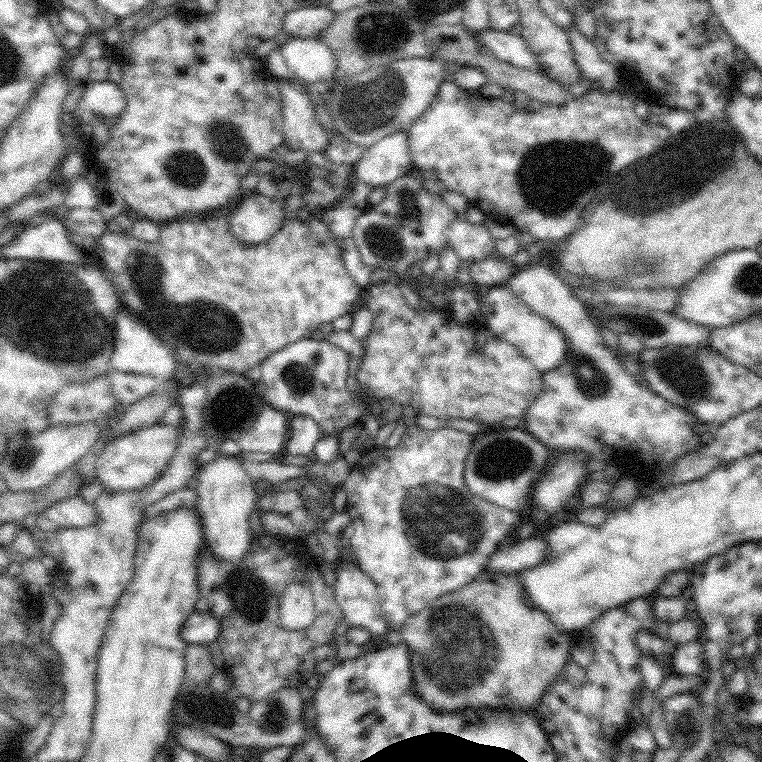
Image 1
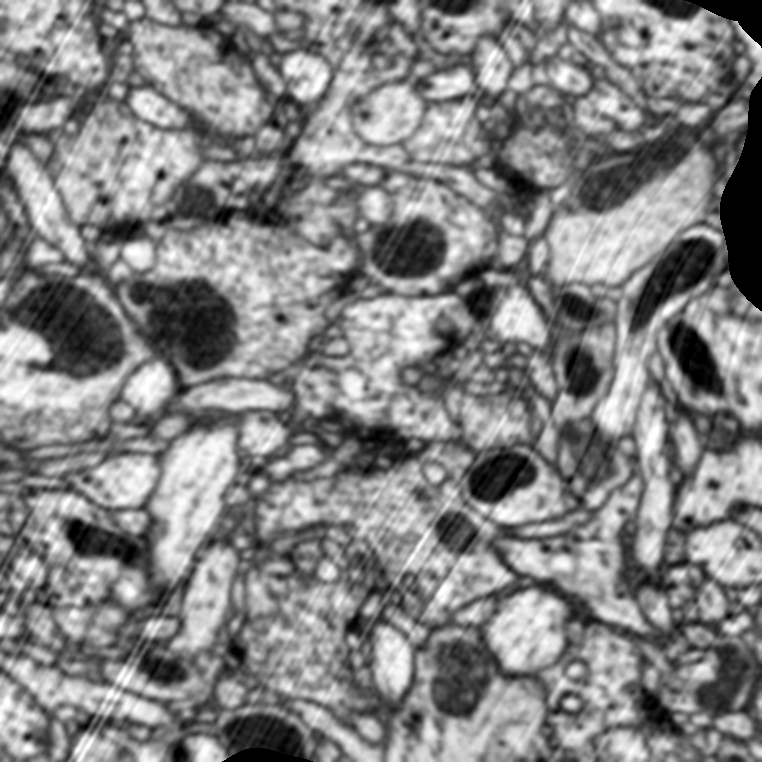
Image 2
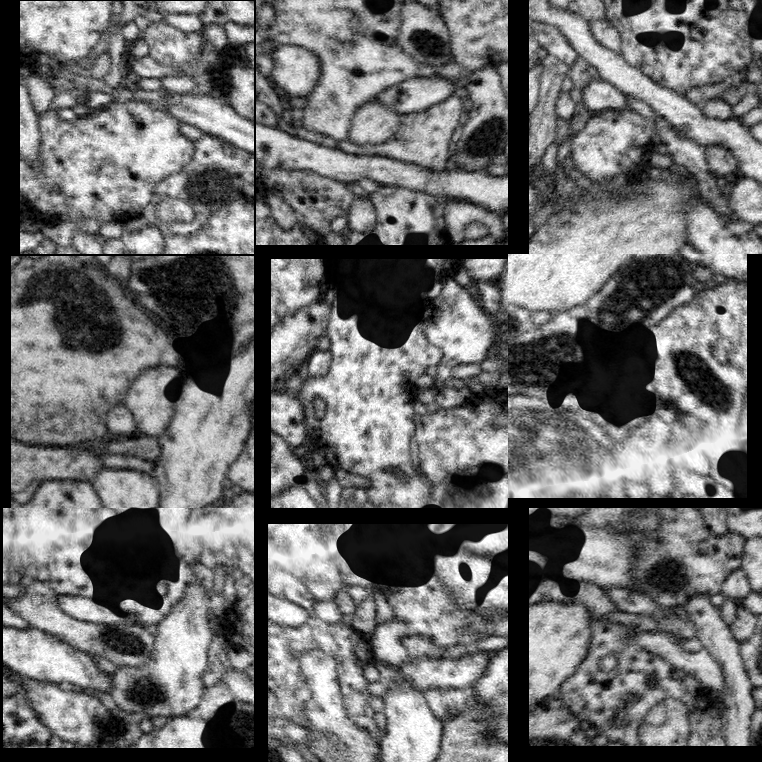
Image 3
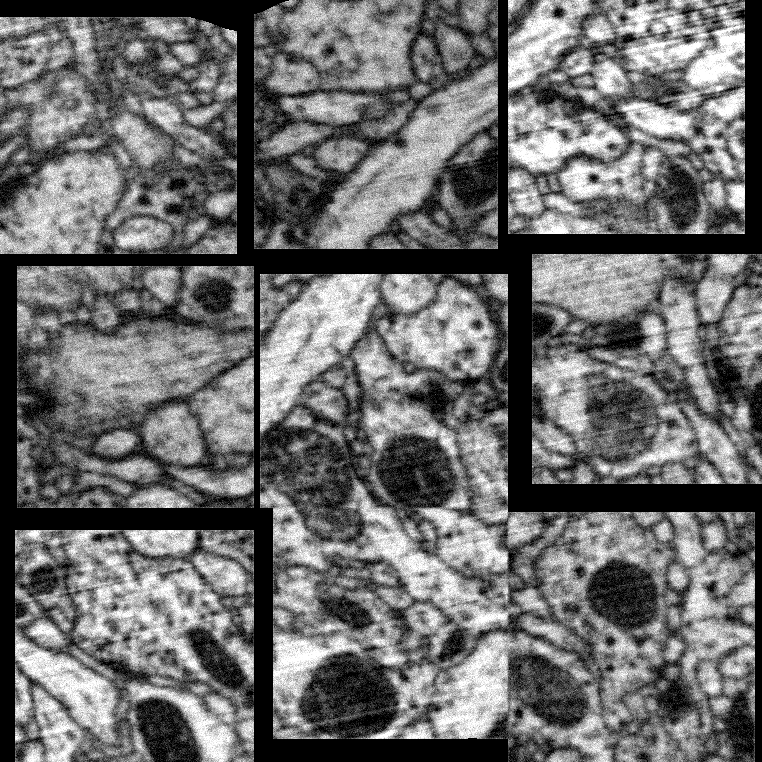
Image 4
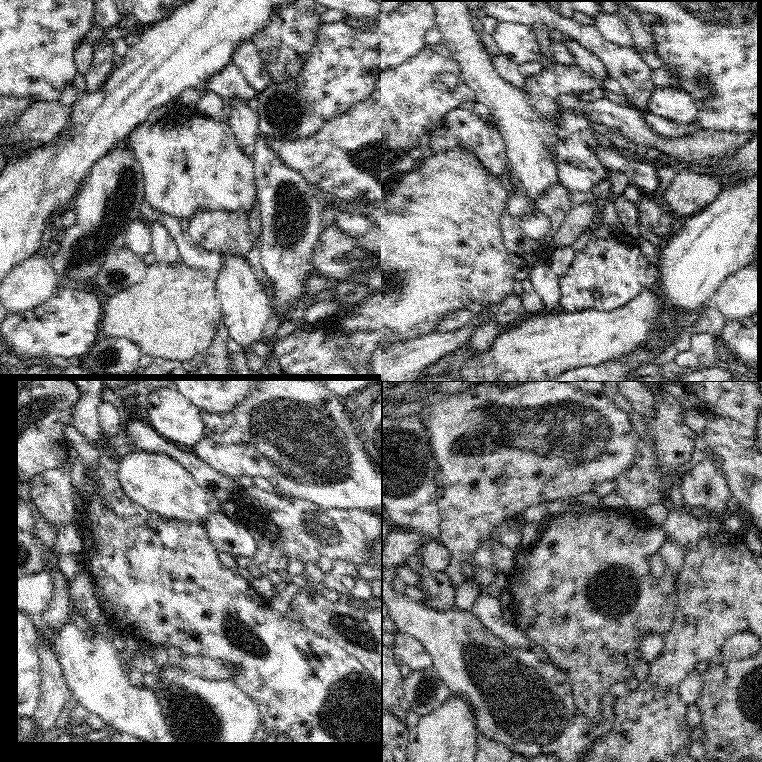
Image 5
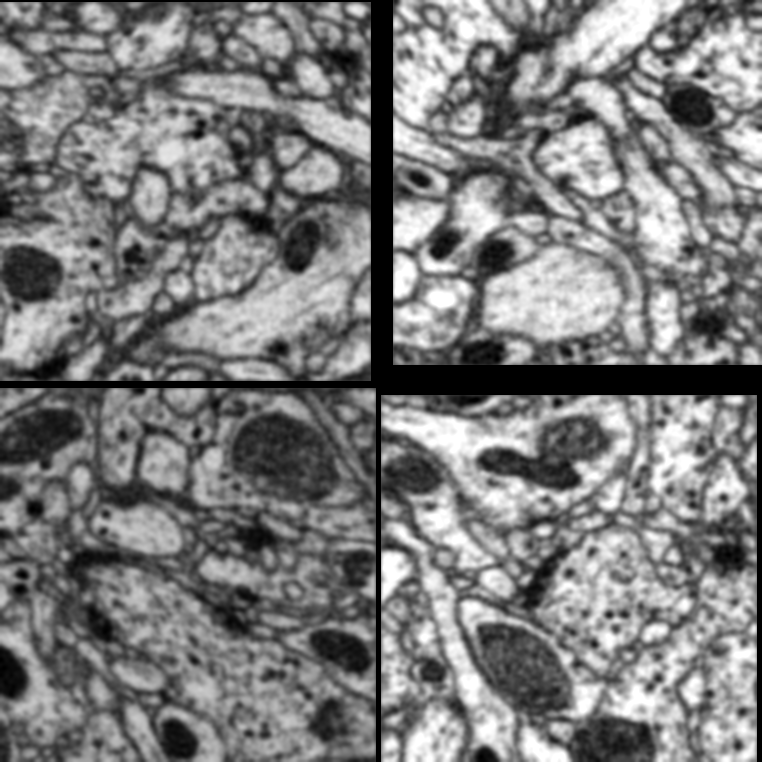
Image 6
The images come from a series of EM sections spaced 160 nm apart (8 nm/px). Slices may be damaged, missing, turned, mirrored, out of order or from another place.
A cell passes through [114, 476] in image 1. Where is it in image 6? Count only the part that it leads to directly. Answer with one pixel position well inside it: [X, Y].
[144, 529]

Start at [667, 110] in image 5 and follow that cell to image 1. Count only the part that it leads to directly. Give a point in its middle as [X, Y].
[311, 62]

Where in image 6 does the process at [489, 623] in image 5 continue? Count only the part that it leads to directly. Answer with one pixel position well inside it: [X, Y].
[494, 578]

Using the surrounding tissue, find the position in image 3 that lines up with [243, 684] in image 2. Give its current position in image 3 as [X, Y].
[224, 673]

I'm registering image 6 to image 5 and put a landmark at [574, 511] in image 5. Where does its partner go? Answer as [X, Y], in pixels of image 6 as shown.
[599, 520]

